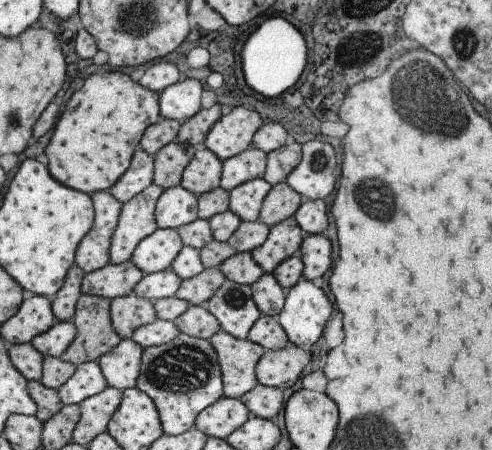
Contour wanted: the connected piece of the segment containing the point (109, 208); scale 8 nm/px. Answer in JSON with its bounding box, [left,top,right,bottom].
[74,191,121,272]

